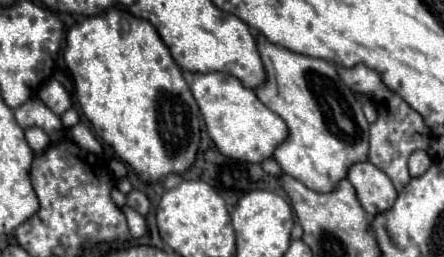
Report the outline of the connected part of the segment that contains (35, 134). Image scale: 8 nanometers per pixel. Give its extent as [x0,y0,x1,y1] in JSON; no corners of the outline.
[25,127,49,155]

